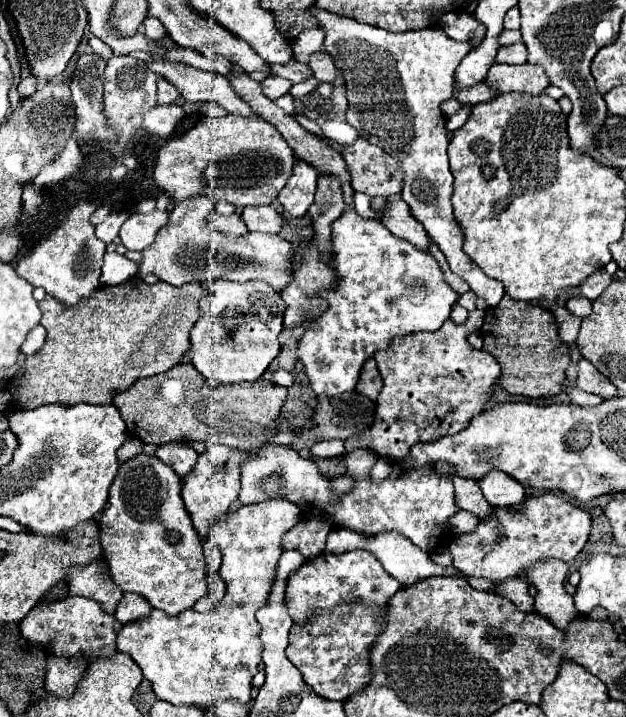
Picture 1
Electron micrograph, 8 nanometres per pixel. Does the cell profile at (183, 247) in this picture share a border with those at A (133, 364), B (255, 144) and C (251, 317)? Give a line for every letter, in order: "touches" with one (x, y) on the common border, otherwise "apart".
A: touches (178, 285)
B: touches (196, 195)
C: touches (243, 282)

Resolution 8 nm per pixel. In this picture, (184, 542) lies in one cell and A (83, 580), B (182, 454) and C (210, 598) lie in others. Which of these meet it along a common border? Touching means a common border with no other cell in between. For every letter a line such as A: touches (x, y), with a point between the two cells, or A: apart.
A: touches (111, 574)
B: touches (169, 467)
C: touches (204, 593)

